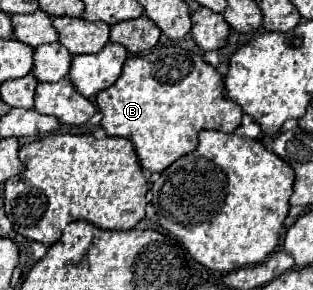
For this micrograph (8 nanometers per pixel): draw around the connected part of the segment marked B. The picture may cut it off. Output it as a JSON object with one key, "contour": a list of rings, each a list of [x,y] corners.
{"contour":[[[165,46],[145,56],[129,58],[119,80],[97,94],[103,112],[101,126],[109,136],[123,136],[135,144],[141,166],[163,172],[179,156],[199,146],[201,130],[223,130],[227,134],[241,126],[243,110],[225,96],[223,76],[197,52]]]}

